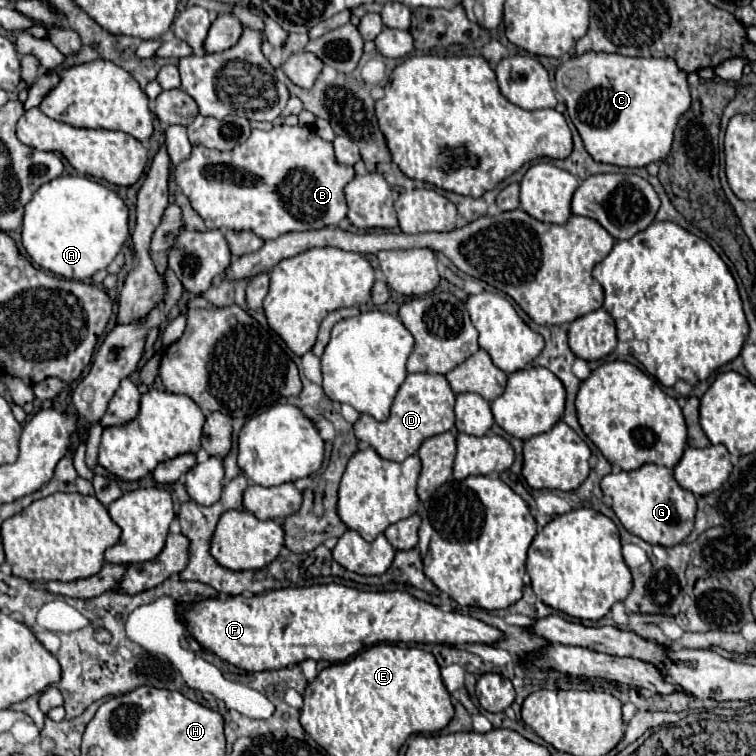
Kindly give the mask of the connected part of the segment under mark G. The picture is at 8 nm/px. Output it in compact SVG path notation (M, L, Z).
M644 464L632 472L608 474L602 478L600 488L606 496L612 498L612 510L616 512L622 526L654 546L674 546L684 542L694 526L696 498L692 492L678 486L672 476L672 470L666 466Z

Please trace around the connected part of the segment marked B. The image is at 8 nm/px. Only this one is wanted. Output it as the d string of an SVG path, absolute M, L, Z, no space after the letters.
M274 126L272 130L252 130L252 136L230 152L210 150L206 146L192 146L190 158L174 168L174 180L192 208L202 216L206 228L252 230L264 240L274 240L292 230L314 230L338 224L346 218L344 186L354 178L354 168L338 164L332 142L322 140L308 126Z

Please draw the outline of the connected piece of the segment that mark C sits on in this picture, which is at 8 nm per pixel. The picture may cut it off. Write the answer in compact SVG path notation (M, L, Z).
M586 52L560 64L556 70L556 92L562 94L572 124L580 132L586 152L596 162L608 162L626 168L642 168L668 156L674 128L682 112L690 108L686 72L678 70L670 58L628 58L606 52Z

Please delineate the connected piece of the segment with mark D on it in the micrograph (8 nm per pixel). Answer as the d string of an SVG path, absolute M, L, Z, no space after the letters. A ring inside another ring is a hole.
M408 374L400 386L392 408L390 418L384 424L374 424L374 418L362 414L354 424L356 438L370 444L380 458L402 462L408 456L416 454L422 440L448 432L454 426L454 392L442 374Z

